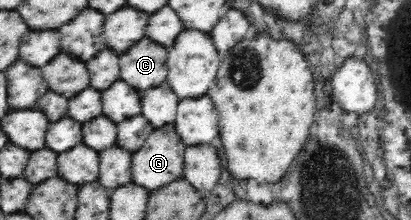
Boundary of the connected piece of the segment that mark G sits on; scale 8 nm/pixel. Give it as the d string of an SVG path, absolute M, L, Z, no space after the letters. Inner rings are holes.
M174 123L154 128L145 144L132 153L132 182L147 191L157 191L182 178L186 147Z

